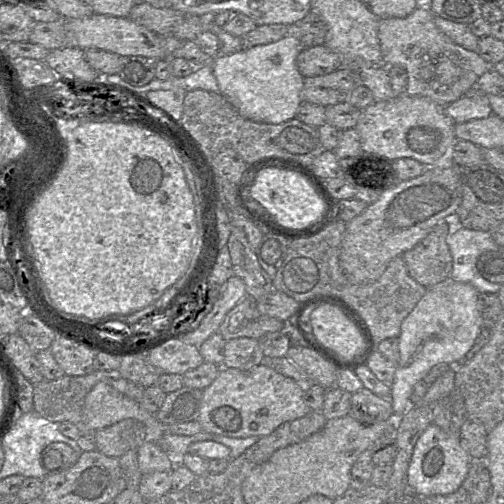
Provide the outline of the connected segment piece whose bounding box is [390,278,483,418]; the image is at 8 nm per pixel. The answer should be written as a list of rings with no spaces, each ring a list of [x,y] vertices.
[[[449,278],[426,288],[425,295],[402,322],[398,336],[400,358],[390,384],[390,400],[395,418],[413,407],[410,402],[413,388],[433,366],[440,363],[456,367],[460,365],[461,359],[471,349],[482,326],[480,293],[475,287]]]

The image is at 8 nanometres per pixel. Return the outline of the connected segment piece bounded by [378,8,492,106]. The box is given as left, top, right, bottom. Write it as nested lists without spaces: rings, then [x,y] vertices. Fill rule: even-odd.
[[[416,8],[405,18],[379,18],[378,38],[383,64],[403,66],[407,71],[405,93],[446,106],[468,94],[492,65],[477,52],[453,42],[437,28],[434,18],[435,15],[429,8]]]

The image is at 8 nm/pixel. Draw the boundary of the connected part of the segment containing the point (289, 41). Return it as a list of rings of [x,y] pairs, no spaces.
[[[291,31],[277,42],[245,47],[230,55],[217,55],[211,65],[220,93],[246,119],[279,124],[295,118],[302,103],[304,85],[304,77],[296,65],[302,49],[296,32]]]

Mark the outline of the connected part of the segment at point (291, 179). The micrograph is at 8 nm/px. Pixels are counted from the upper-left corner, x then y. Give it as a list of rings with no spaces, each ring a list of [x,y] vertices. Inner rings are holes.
[[[278,168],[262,170],[252,188],[252,196],[287,227],[302,228],[320,221],[327,214],[327,203],[299,173]]]

